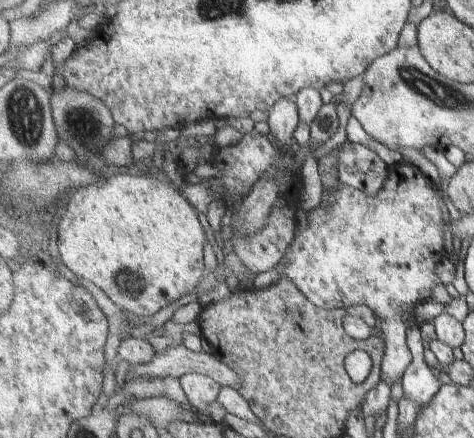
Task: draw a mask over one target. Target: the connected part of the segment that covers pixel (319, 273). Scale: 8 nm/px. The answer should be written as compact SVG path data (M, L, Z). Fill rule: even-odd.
M400 162L390 167L389 172L384 188L376 196L370 196L348 184L336 188L328 200L322 196L321 204L308 211L308 224L298 230L294 243L286 251L282 260L282 275L290 276L294 284L319 308L334 309L359 304L376 312L386 342L381 380L386 380L391 386L399 378L403 380L413 360L409 350L408 328L404 318L400 316L402 310L394 300L418 300L426 296L430 298L430 288L434 290L434 286L438 286L440 282L436 268L445 256L444 236L448 226L440 192L416 166ZM410 288L414 288L416 294L410 294Z

